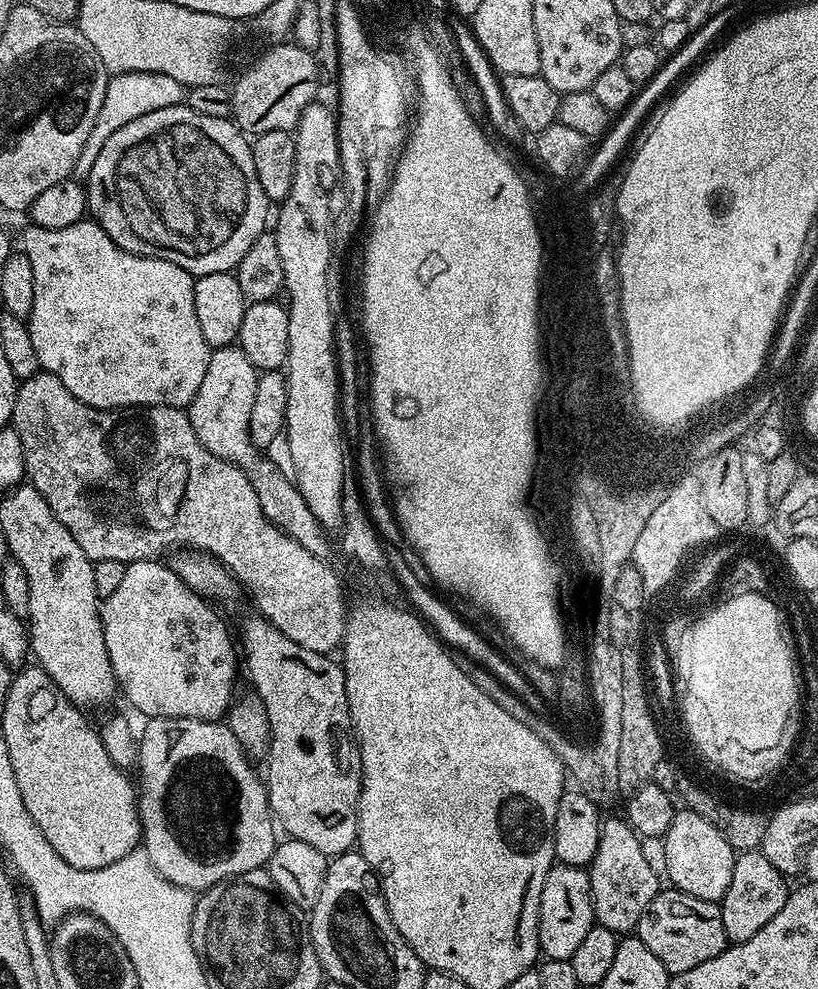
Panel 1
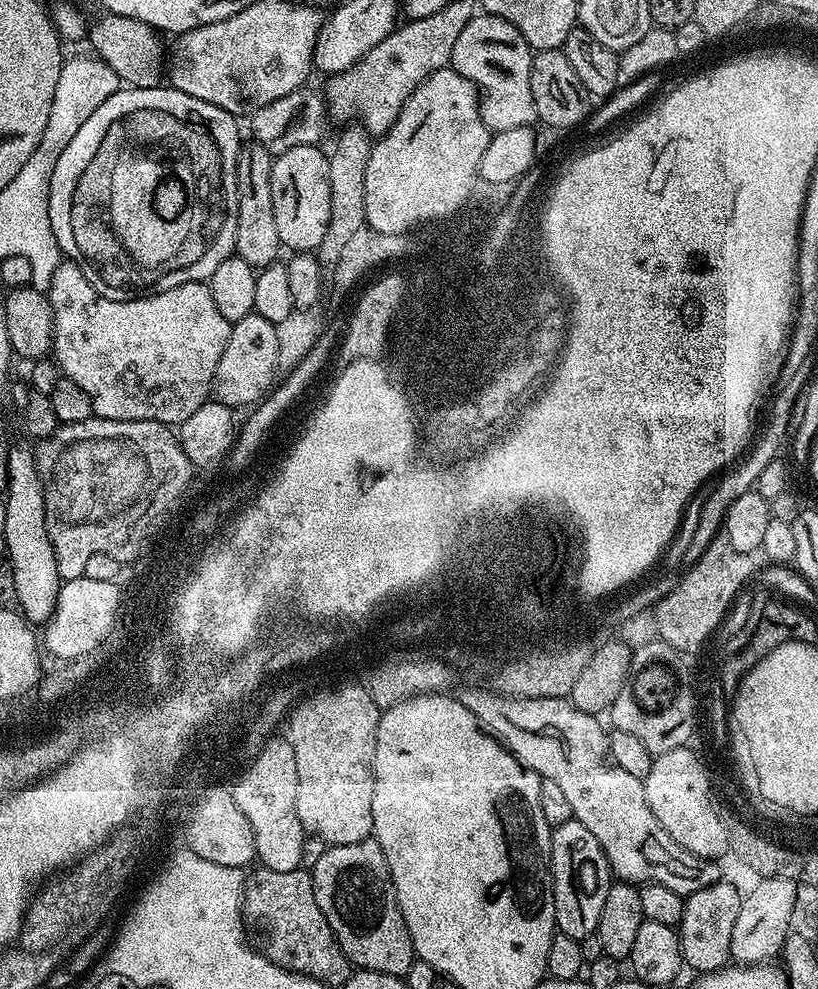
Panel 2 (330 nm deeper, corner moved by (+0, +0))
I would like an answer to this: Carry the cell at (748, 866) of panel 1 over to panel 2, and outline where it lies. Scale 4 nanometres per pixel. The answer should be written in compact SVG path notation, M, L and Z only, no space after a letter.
M721 882L711 884L694 894L684 897L684 909L678 925L680 933L680 959L693 968L693 973L716 972L729 963L730 937L734 934L734 921L742 892L732 884Z

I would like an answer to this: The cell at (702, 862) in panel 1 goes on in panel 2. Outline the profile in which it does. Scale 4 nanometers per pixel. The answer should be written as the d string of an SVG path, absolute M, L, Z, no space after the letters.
M691 747L659 753L650 766L650 774L646 774L643 781L646 802L650 802L654 818L662 822L662 830L666 830L666 834L670 834L678 846L707 860L719 861L720 856L729 855L726 826L714 799L708 769L705 761Z

